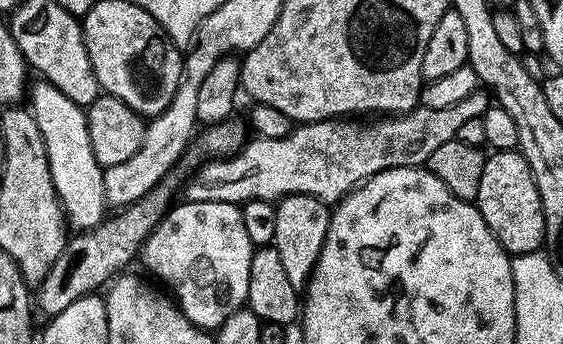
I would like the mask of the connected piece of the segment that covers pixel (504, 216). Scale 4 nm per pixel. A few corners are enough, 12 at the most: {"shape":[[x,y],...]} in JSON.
{"shape":[[516,150],[484,159],[476,207],[509,255],[544,246],[544,209]]}

